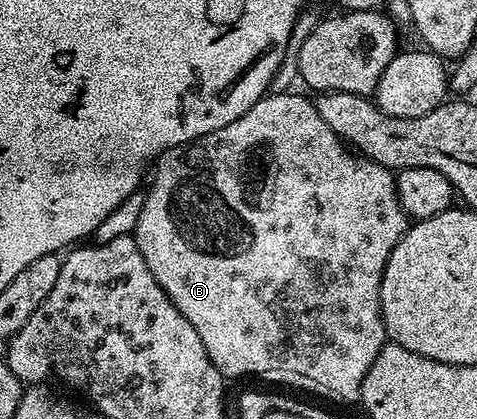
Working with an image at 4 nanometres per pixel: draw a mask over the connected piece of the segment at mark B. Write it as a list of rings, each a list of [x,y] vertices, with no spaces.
[[[268,92],[266,97],[253,103],[241,119],[233,119],[233,123],[209,135],[162,153],[154,166],[155,178],[151,181],[151,189],[146,190],[145,207],[141,207],[141,219],[137,219],[133,236],[141,251],[141,259],[145,259],[149,271],[153,271],[153,279],[161,283],[177,311],[193,323],[193,331],[197,331],[201,343],[205,343],[209,359],[213,359],[224,378],[256,373],[267,381],[280,381],[283,385],[328,397],[331,401],[358,402],[365,375],[369,367],[373,367],[373,359],[381,355],[383,346],[389,341],[381,311],[381,279],[389,255],[393,255],[393,247],[397,247],[409,228],[409,218],[399,202],[396,174],[392,170],[348,147],[343,138],[331,130],[329,123],[317,115],[317,107],[310,96],[275,92]]]

